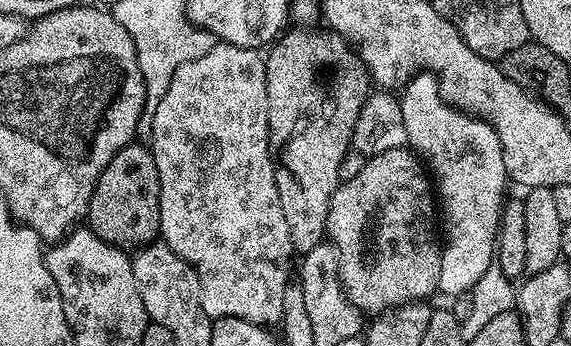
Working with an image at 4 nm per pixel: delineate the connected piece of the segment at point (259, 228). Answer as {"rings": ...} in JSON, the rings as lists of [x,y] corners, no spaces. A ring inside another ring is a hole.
{"rings":[[[216,43],[201,59],[189,59],[189,63],[181,63],[177,71],[173,71],[173,80],[169,83],[169,91],[157,103],[157,115],[153,115],[153,135],[149,142],[151,153],[155,156],[157,171],[161,179],[161,223],[159,232],[165,242],[185,263],[195,269],[197,279],[201,283],[201,307],[205,307],[205,315],[216,317],[236,317],[251,321],[255,325],[275,327],[283,319],[283,300],[289,291],[287,264],[293,258],[291,240],[289,239],[289,223],[285,223],[285,215],[281,212],[281,199],[277,195],[277,179],[275,168],[271,162],[271,152],[267,142],[267,84],[265,71],[267,62],[264,54],[257,49],[246,49],[226,43]]]}

